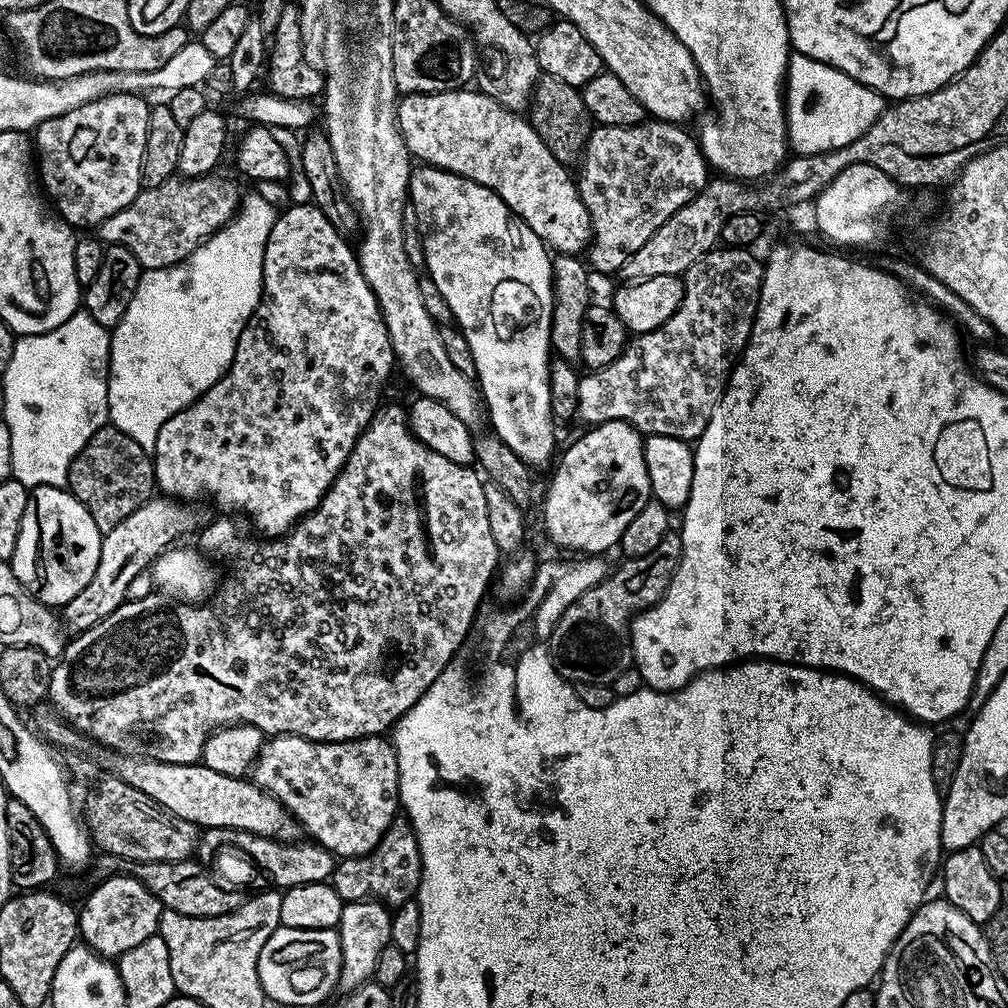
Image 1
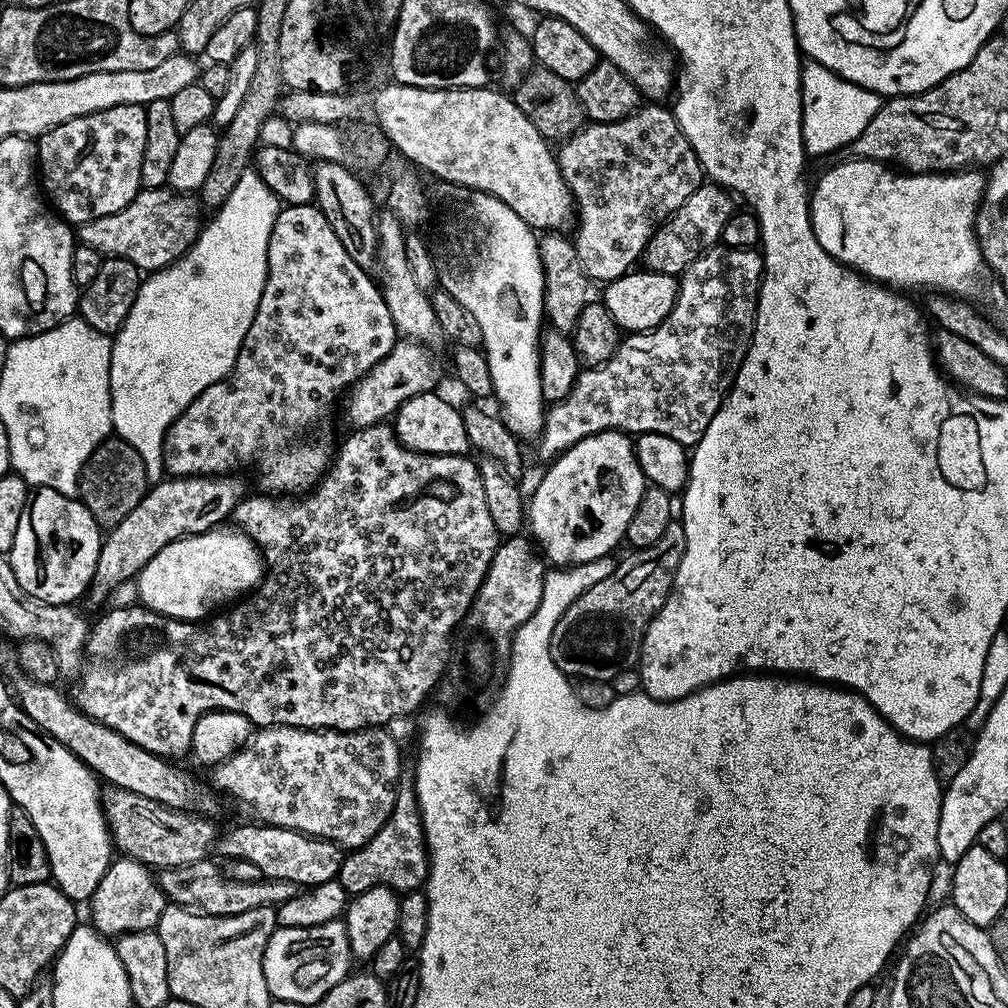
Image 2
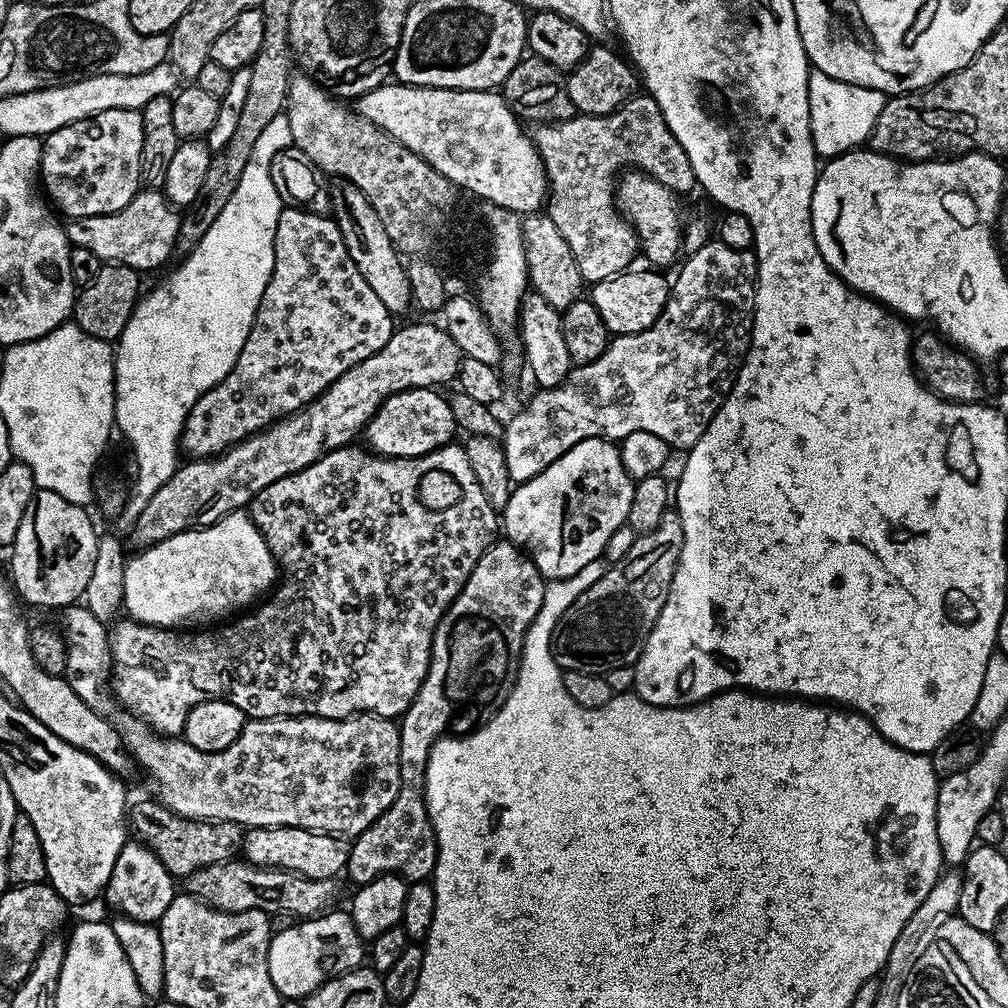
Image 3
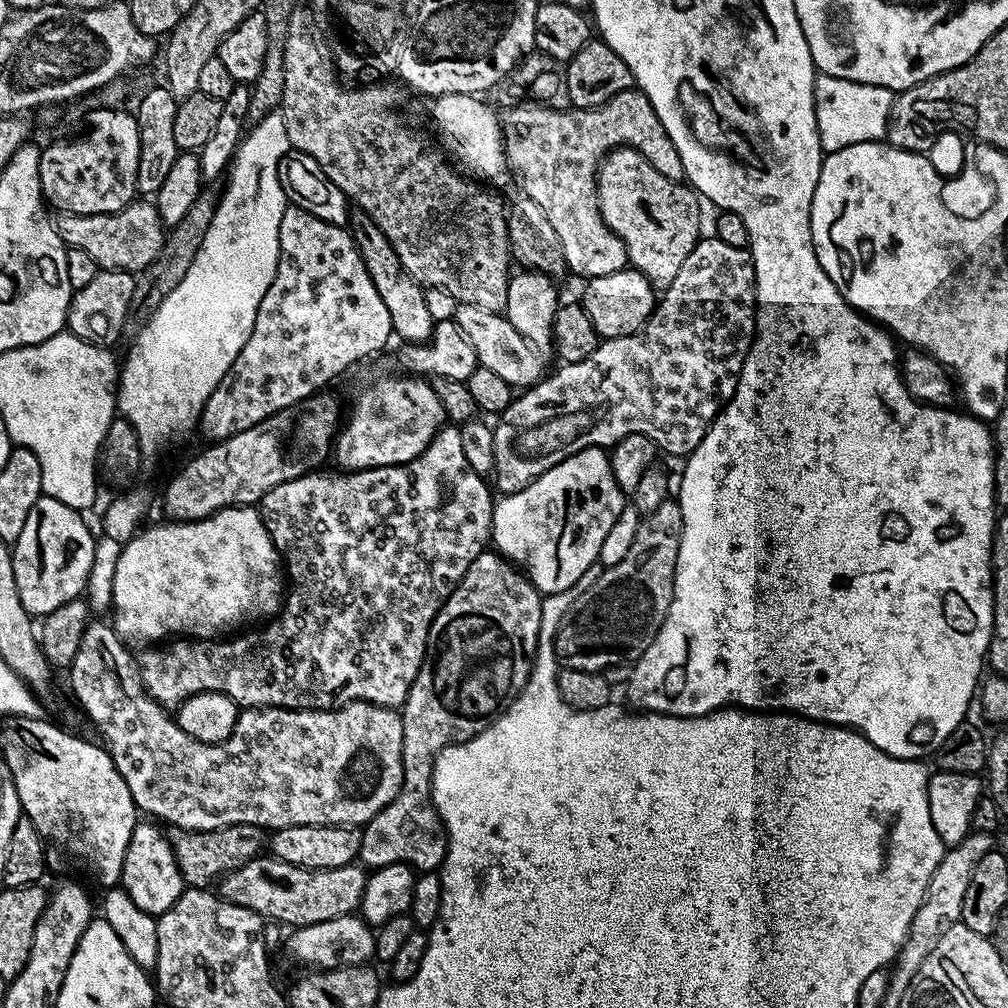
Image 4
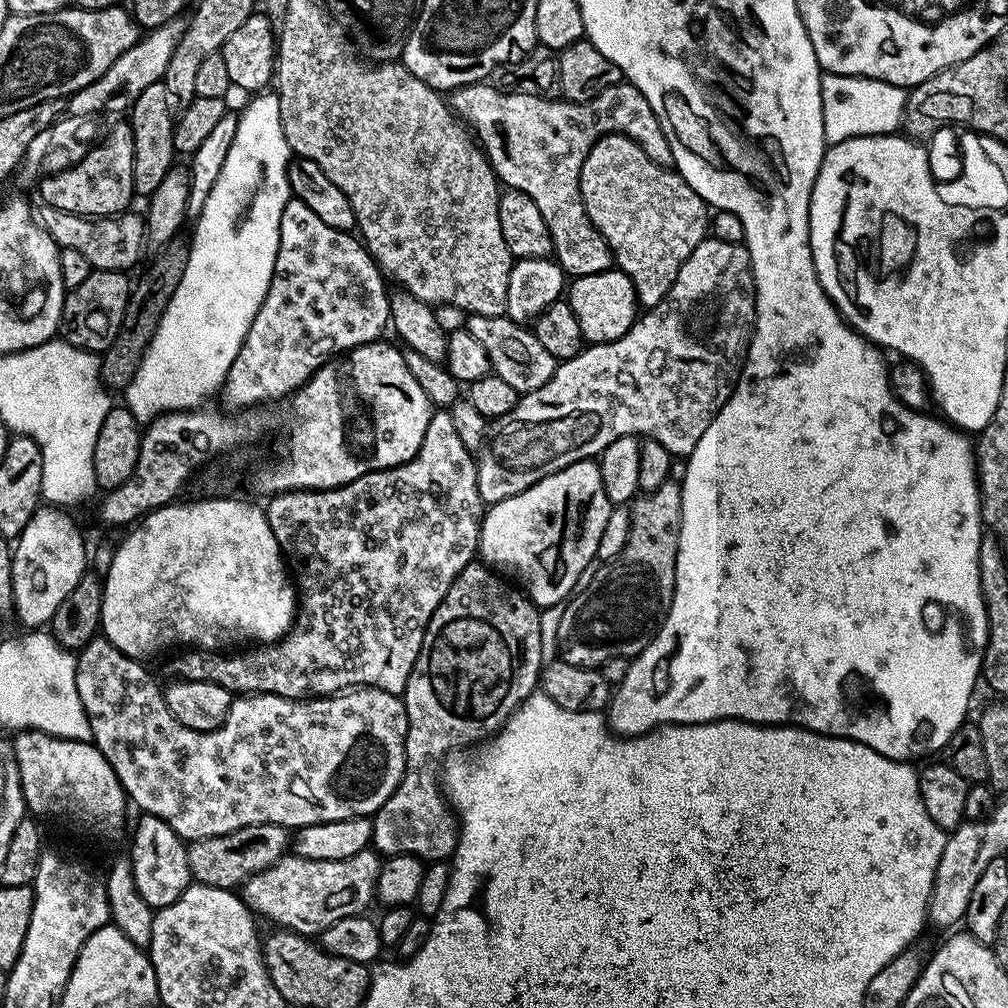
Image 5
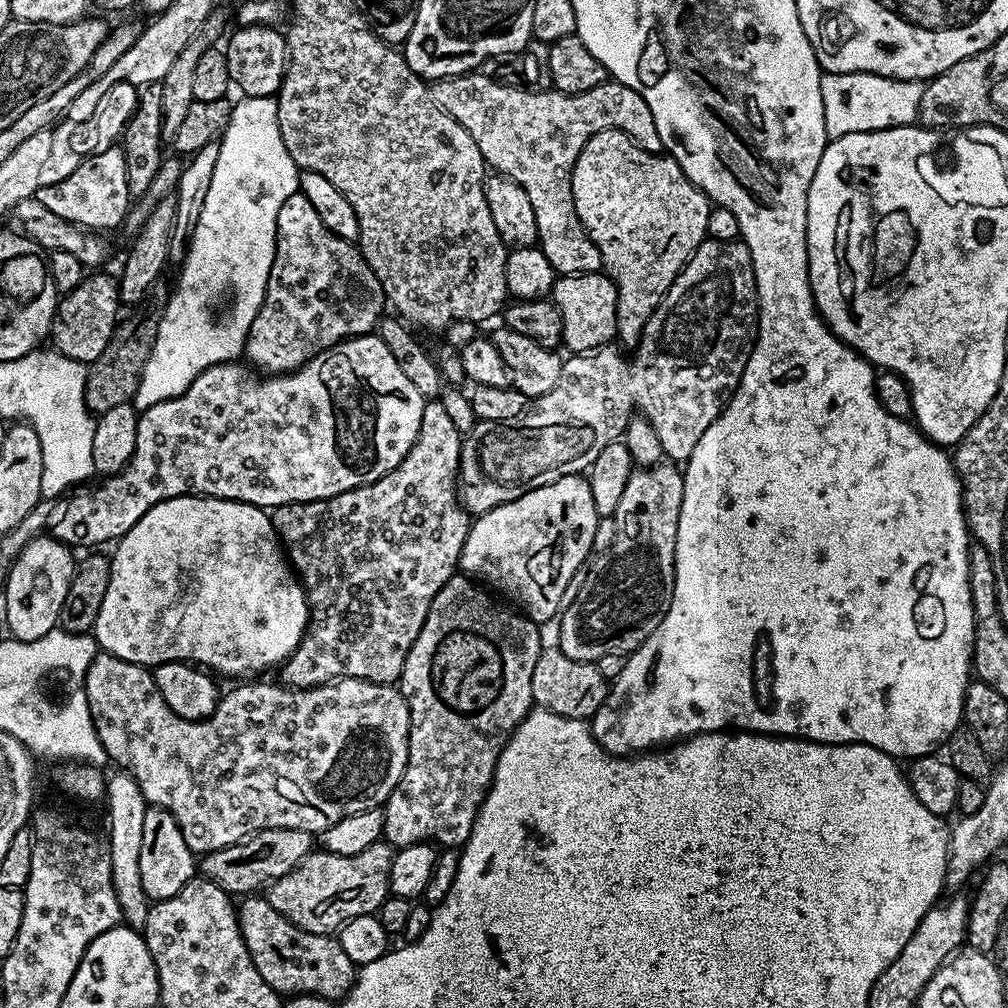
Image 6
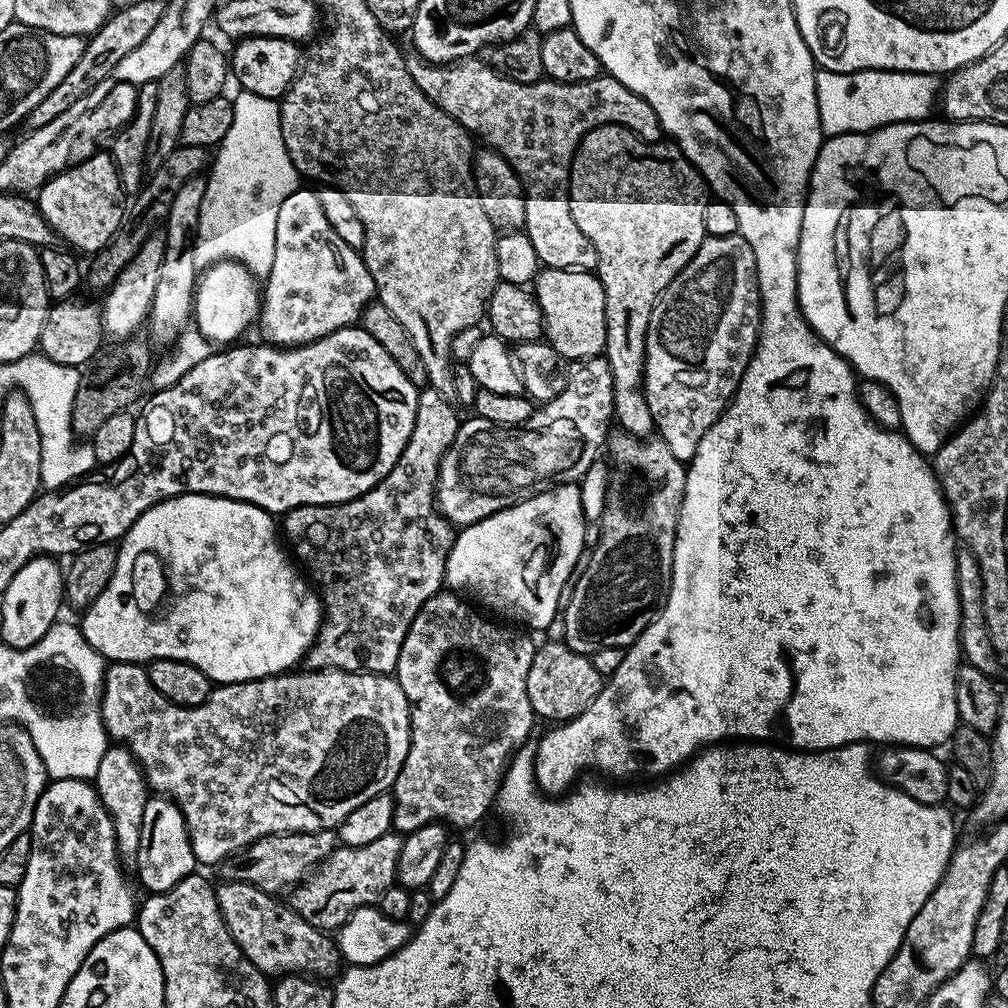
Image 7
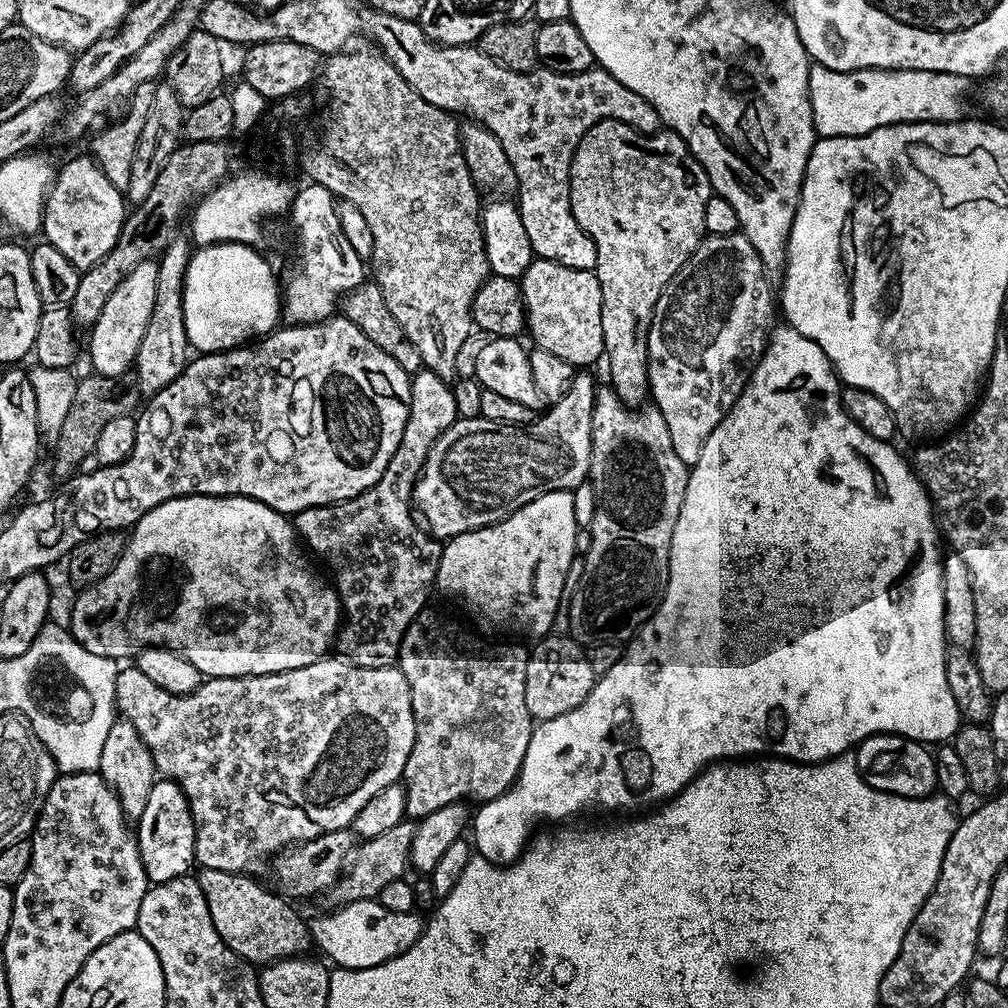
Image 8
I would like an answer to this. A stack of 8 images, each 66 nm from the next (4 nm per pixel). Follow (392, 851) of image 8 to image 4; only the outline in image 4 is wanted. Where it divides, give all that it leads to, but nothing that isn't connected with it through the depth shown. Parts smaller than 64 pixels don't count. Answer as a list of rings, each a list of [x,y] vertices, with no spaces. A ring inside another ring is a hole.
[[[261,854],[221,876],[218,895],[226,902],[234,902],[234,906],[254,910],[265,921],[276,921],[283,926],[292,924],[293,929],[298,929],[353,915],[359,909],[367,881],[368,872],[356,862],[334,870],[306,870],[290,866],[290,862],[282,862],[271,854]]]

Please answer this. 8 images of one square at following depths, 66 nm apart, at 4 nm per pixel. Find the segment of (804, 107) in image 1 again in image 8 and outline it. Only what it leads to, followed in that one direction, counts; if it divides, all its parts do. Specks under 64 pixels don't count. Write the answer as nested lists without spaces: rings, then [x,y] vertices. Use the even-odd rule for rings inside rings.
[[[817,63],[808,69],[812,121],[820,138],[861,136],[891,124],[961,119],[968,84],[969,77],[930,70],[859,68],[856,72],[839,72]]]

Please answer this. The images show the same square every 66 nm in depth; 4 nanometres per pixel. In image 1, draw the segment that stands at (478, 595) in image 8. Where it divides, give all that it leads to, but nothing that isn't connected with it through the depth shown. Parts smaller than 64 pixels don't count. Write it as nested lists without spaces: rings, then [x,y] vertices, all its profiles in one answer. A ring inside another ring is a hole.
[[[615,420],[605,424],[597,424],[587,429],[585,436],[580,436],[564,452],[564,457],[560,460],[560,465],[556,468],[556,473],[552,476],[552,481],[548,484],[548,493],[544,496],[544,528],[548,531],[548,536],[560,548],[573,548],[576,554],[594,554],[590,552],[604,552],[607,548],[615,549],[620,543],[623,531],[644,506],[652,500],[652,487],[650,486],[650,474],[646,470],[646,458],[644,457],[645,437],[637,432],[631,424]]]

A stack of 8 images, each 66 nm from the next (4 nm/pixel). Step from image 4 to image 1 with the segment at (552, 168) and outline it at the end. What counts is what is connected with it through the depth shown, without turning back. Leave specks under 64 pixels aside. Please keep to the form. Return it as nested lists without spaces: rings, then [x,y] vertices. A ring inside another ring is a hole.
[[[655,118],[634,126],[596,126],[589,134],[579,165],[577,189],[589,211],[592,223],[591,243],[586,249],[586,260],[591,271],[619,273],[620,268],[642,246],[646,246],[650,234],[666,222],[682,206],[695,198],[710,179],[708,161],[700,153],[697,137],[683,132],[680,124],[670,124]]]

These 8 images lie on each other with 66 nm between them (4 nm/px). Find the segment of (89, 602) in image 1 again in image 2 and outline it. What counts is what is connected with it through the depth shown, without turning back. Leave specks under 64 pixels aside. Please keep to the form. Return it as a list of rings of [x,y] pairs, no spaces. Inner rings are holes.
[[[225,474],[223,476],[178,476],[175,478],[164,478],[153,483],[147,494],[103,537],[96,569],[92,575],[91,585],[86,593],[87,599],[100,604],[119,584],[124,584],[139,576],[140,571],[158,554],[160,548],[165,548],[170,542],[181,540],[184,536],[196,536],[199,532],[208,532],[211,528],[223,525],[232,515],[239,500],[246,495],[244,484],[239,480],[239,475]]]

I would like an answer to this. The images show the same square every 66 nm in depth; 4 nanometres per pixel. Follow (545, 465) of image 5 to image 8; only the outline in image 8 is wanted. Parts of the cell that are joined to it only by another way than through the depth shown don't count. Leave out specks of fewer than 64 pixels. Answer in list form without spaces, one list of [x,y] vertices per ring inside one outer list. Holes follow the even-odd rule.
[[[737,230],[721,236],[708,234],[700,241],[700,245],[694,250],[692,257],[684,263],[682,270],[678,270],[678,274],[674,274],[674,278],[666,286],[666,290],[662,290],[662,294],[658,298],[648,335],[648,386],[654,406],[662,414],[662,418],[666,418],[666,426],[672,435],[674,450],[678,450],[678,458],[682,458],[684,464],[691,466],[698,462],[698,454],[702,454],[702,446],[706,442],[706,438],[710,438],[714,426],[718,426],[718,422],[722,422],[724,415],[732,409],[732,403],[736,401],[737,396],[742,394],[742,390],[748,384],[748,377],[752,369],[764,355],[764,348],[768,345],[768,338],[772,334],[774,321],[777,319],[775,316],[778,316],[774,288],[772,292],[768,280],[770,280],[770,276],[764,271],[764,263],[758,250],[754,250],[754,246],[745,238],[743,232]],[[577,371],[564,397],[555,401],[545,416],[537,415],[531,424],[502,430],[501,425],[483,418],[458,418],[433,442],[424,469],[416,480],[416,487],[412,489],[415,511],[422,520],[424,515],[423,523],[433,537],[451,538],[491,524],[501,524],[507,516],[526,506],[526,502],[547,492],[575,490],[579,484],[588,480],[592,449],[592,407],[596,401],[598,384],[584,372],[587,371]]]

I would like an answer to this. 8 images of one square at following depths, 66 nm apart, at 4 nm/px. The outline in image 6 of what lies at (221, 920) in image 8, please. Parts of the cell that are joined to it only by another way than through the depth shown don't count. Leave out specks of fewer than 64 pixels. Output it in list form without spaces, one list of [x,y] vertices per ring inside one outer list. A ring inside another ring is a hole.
[[[249,894],[239,901],[238,915],[240,933],[246,942],[246,950],[262,978],[281,997],[299,996],[308,992],[311,996],[321,996],[339,1002],[354,986],[358,965],[342,950],[335,935],[310,934],[294,926],[270,902],[260,894]]]

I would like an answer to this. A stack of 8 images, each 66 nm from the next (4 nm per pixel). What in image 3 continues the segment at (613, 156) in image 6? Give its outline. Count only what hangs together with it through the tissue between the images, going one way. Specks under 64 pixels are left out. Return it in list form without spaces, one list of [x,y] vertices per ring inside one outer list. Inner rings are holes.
[[[639,170],[625,171],[619,177],[616,186],[617,205],[621,213],[626,217],[628,223],[632,225],[632,229],[636,232],[637,237],[642,241],[642,256],[645,256],[652,263],[649,265],[660,266],[656,264],[672,263],[675,265],[677,263],[676,255],[681,255],[684,230],[682,227],[682,219],[680,220],[680,200],[681,197],[677,193],[669,190],[666,186],[662,186],[662,182],[658,182],[653,176],[647,176]]]

